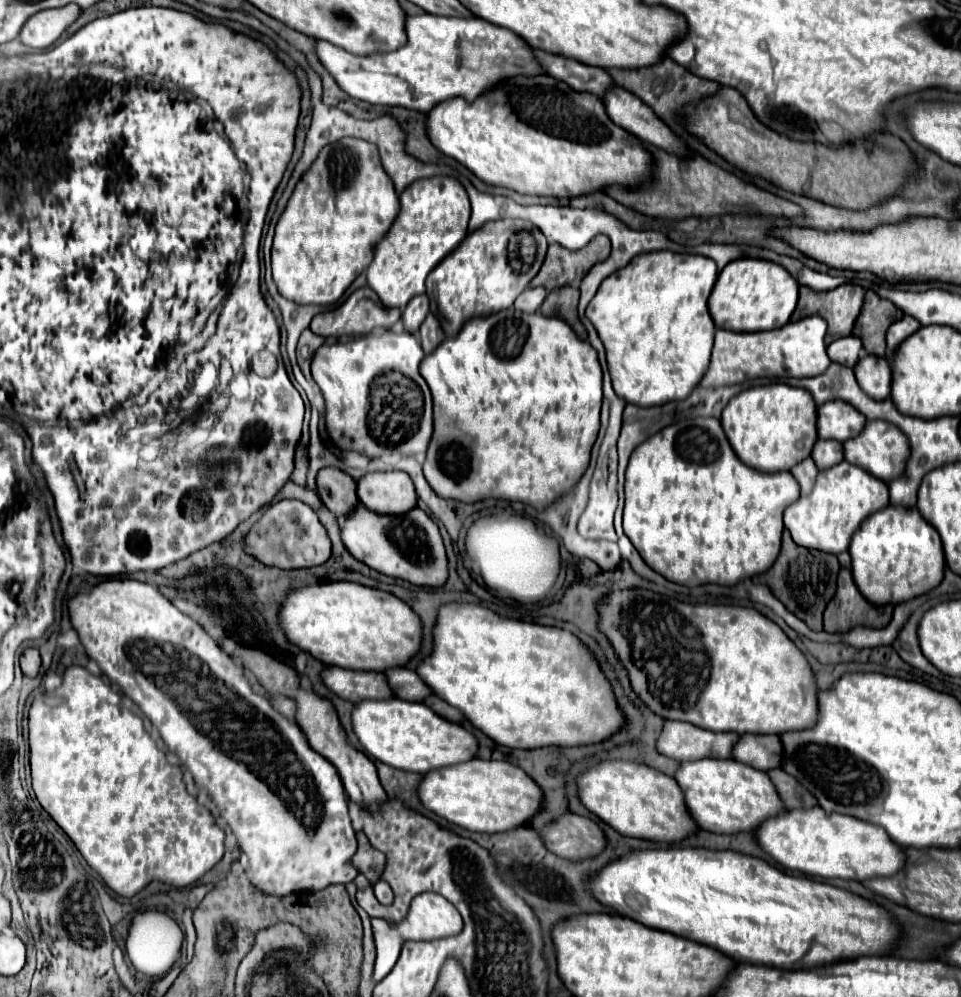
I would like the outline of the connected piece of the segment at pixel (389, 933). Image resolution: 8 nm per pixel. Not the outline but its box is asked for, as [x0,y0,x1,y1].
[372,893,462,981]

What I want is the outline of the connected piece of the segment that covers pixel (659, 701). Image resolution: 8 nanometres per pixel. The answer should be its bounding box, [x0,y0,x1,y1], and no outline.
[600,589,818,735]

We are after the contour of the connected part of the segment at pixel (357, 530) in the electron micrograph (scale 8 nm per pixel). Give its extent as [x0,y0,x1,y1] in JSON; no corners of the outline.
[340,505,448,587]

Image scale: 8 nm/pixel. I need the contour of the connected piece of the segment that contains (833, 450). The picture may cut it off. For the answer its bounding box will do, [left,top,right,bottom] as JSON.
[812,439,844,471]

